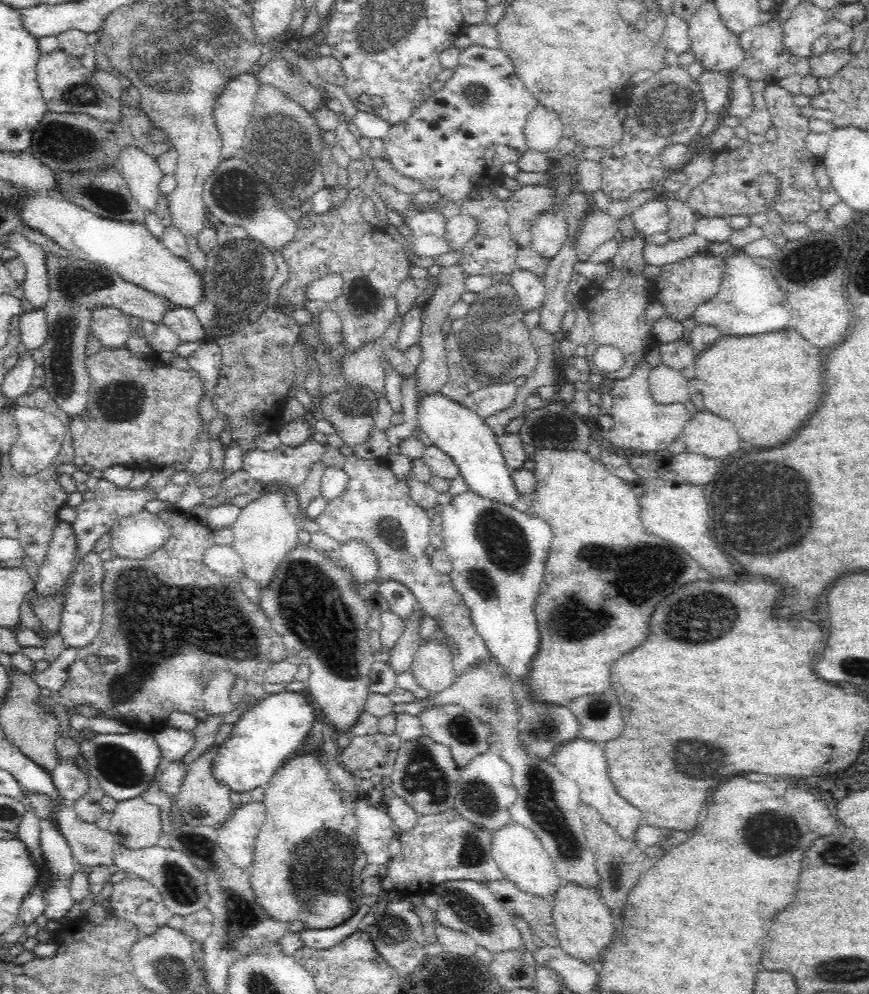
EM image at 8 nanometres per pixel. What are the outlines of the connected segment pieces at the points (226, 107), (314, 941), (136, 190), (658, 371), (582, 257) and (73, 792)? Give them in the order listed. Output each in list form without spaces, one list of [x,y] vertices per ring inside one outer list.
[[[242,74],[226,84],[224,90],[217,96],[213,104],[213,121],[218,132],[221,134],[221,161],[234,158],[236,150],[243,148],[244,135],[247,134],[248,124],[252,121],[255,110],[256,96],[258,88],[255,85],[257,74]]]
[[[362,903],[357,908],[356,916],[352,916],[346,924],[341,924],[336,928],[326,928],[318,930],[304,929],[298,932],[298,940],[302,942],[301,948],[308,950],[328,950],[342,944],[342,941],[352,934],[362,930],[362,920],[370,914],[372,905]]]
[[[128,148],[122,150],[117,166],[137,207],[144,213],[155,212],[161,194],[158,185],[164,178],[157,161],[135,148]]]
[[[663,364],[652,369],[648,378],[650,392],[656,402],[684,403],[690,399],[690,391],[679,370],[674,370]]]
[[[599,209],[590,211],[576,238],[577,262],[587,262],[597,246],[614,239],[616,231],[617,221],[615,219],[607,213],[599,212]]]
[[[58,755],[51,776],[67,803],[78,800],[89,787],[88,776],[80,770],[74,758]]]

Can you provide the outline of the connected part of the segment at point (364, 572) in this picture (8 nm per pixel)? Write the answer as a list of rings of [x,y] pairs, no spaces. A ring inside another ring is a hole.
[[[344,544],[341,548],[341,561],[349,568],[353,581],[364,585],[372,580],[376,567],[374,557],[361,544]]]

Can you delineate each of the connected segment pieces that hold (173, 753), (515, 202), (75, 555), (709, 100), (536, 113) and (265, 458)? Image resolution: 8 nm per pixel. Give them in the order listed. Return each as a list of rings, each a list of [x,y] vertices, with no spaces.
[[[169,725],[162,726],[158,732],[152,735],[160,750],[163,764],[181,761],[181,758],[194,746],[190,734],[176,731],[170,728]]]
[[[522,185],[506,201],[509,214],[508,226],[512,240],[519,248],[531,248],[532,222],[538,214],[554,211],[555,191],[552,186]]]
[[[99,480],[94,489],[94,497],[90,500],[83,500],[78,506],[73,508],[75,517],[70,523],[70,534],[74,536],[74,552],[72,552],[72,570],[76,568],[76,564],[82,563],[94,550],[96,542],[107,534],[111,524],[120,517],[130,513],[144,510],[145,503],[148,500],[156,498],[156,494],[145,494],[143,489],[132,490],[124,488],[124,490],[114,490],[107,482]]]
[[[702,74],[696,81],[697,92],[702,97],[706,116],[725,113],[729,104],[729,75]]]
[[[541,105],[528,115],[523,133],[528,149],[543,153],[554,150],[556,144],[564,140],[563,124],[558,115],[551,110],[546,110]]]
[[[310,438],[302,446],[298,446],[298,448],[286,448],[282,445],[272,452],[262,451],[261,449],[248,452],[243,457],[241,468],[268,489],[276,488],[290,494],[306,480],[312,465],[319,462],[323,453],[323,445]]]

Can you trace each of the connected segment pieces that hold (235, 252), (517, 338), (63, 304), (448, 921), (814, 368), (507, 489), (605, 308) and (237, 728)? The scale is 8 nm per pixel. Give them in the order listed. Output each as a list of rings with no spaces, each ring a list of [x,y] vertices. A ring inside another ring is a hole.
[[[220,223],[215,228],[217,244],[207,254],[202,296],[190,309],[200,322],[206,340],[231,335],[257,322],[270,302],[269,281],[277,270],[273,252],[244,225]]]
[[[494,283],[489,289],[478,294],[474,303],[470,305],[469,313],[465,316],[466,324],[462,327],[462,338],[460,338],[460,352],[466,354],[474,370],[474,378],[479,379],[484,374],[488,379],[496,379],[490,384],[511,384],[520,378],[534,374],[538,366],[538,353],[529,339],[529,331],[523,324],[524,314],[509,285]]]
[[[44,253],[44,265],[48,271],[50,286],[49,300],[45,307],[49,334],[41,347],[45,372],[43,388],[71,421],[88,421],[89,372],[85,362],[90,315],[95,309],[109,307],[120,310],[123,315],[134,320],[146,320],[156,325],[162,323],[162,315],[172,304],[162,296],[126,282],[115,271],[106,270],[73,256],[58,257],[54,253]]]
[[[453,881],[436,886],[432,893],[437,898],[437,922],[442,926],[463,932],[474,939],[478,946],[486,948],[490,954],[527,950],[508,910],[497,900],[487,883]]]
[[[792,330],[756,336],[722,336],[694,362],[705,412],[731,422],[740,440],[754,448],[776,448],[790,442],[818,410],[824,394],[820,352]],[[796,394],[804,394],[804,404],[794,402]]]
[[[440,394],[439,396],[428,398],[426,401],[423,401],[422,407],[418,407],[417,422],[424,434],[430,438],[433,446],[439,448],[453,460],[453,463],[458,467],[459,475],[462,476],[462,480],[468,486],[467,490],[484,500],[497,502],[502,506],[511,507],[516,504],[520,494],[512,478],[512,469],[506,463],[504,453],[502,453],[502,449],[496,440],[497,436],[494,436],[490,427],[476,413],[453,404]]]
[[[637,231],[629,239],[624,239],[620,244],[618,251],[615,257],[612,259],[612,262],[617,266],[618,271],[622,272],[624,275],[624,282],[619,288],[616,288],[611,291],[599,290],[595,294],[590,290],[590,294],[594,296],[585,307],[585,311],[588,313],[591,326],[593,327],[593,337],[589,342],[589,346],[585,347],[587,357],[589,358],[593,354],[593,349],[597,349],[601,346],[616,347],[620,349],[623,353],[623,366],[620,370],[615,370],[609,374],[601,373],[600,378],[608,378],[608,380],[626,380],[634,374],[634,370],[638,370],[638,364],[644,359],[644,355],[655,343],[651,334],[650,326],[646,323],[646,308],[648,304],[653,301],[653,295],[657,286],[655,282],[650,278],[644,276],[644,268],[647,266],[642,260],[642,250],[641,244],[646,238],[642,237]]]
[[[307,692],[268,694],[242,712],[233,724],[230,736],[213,761],[215,776],[239,793],[268,786],[270,779],[283,767],[284,760],[288,760],[304,744],[318,714],[319,709]]]

